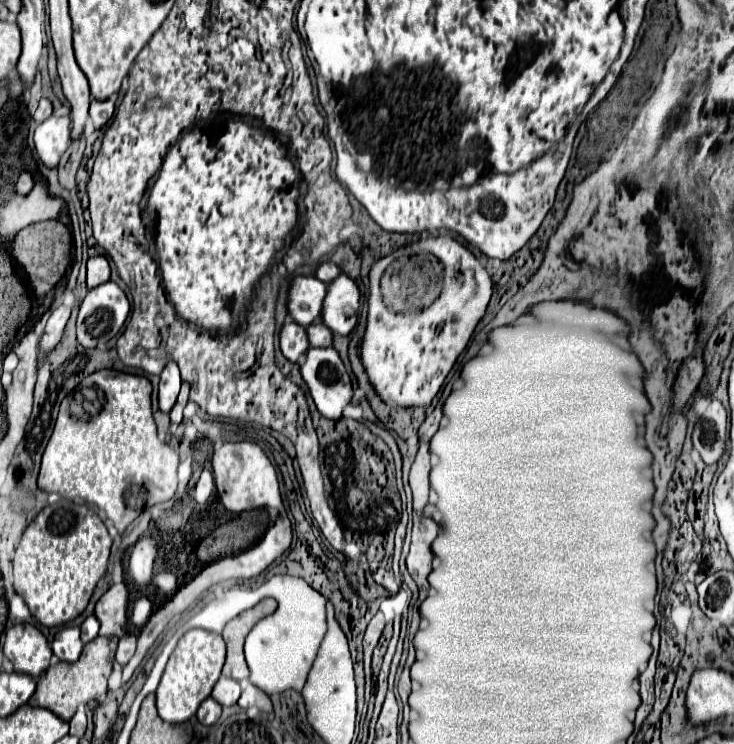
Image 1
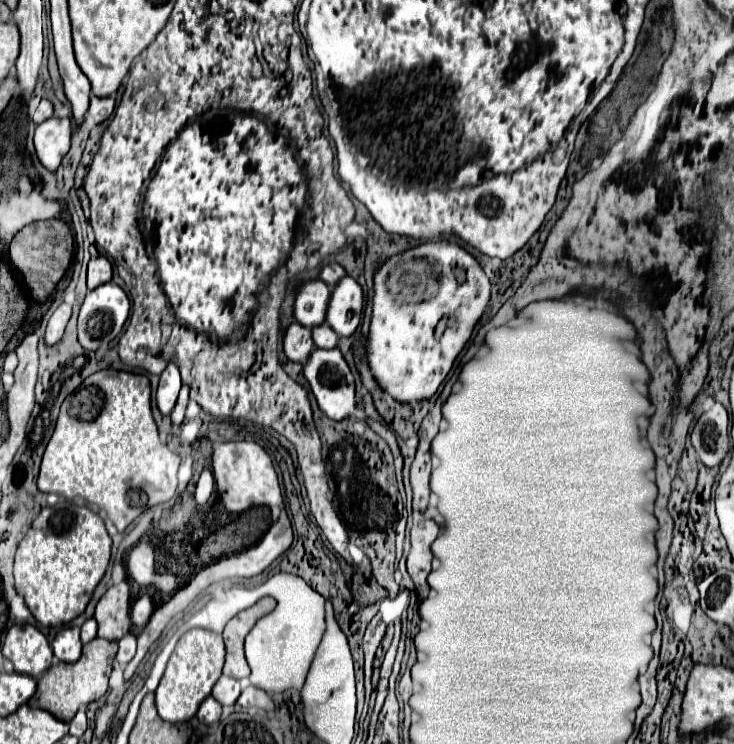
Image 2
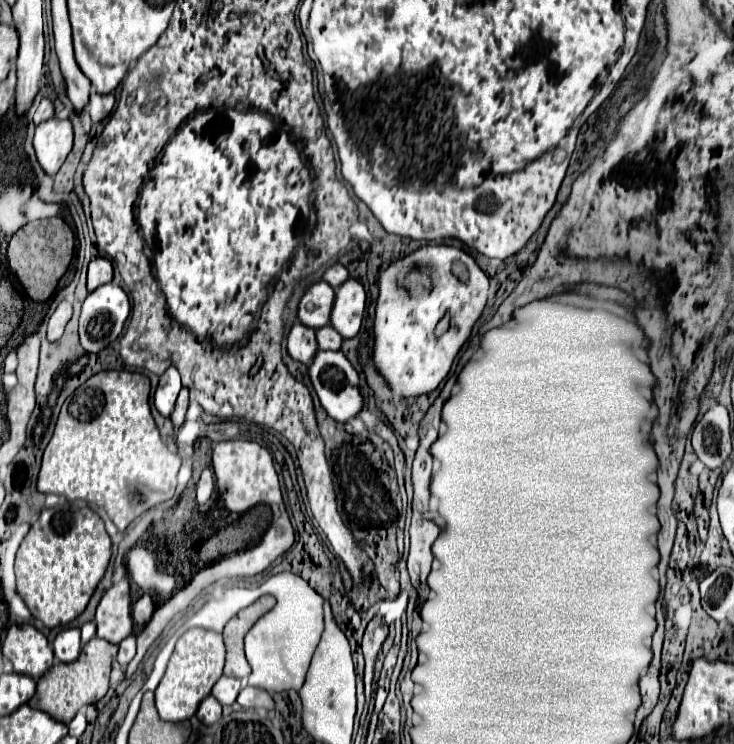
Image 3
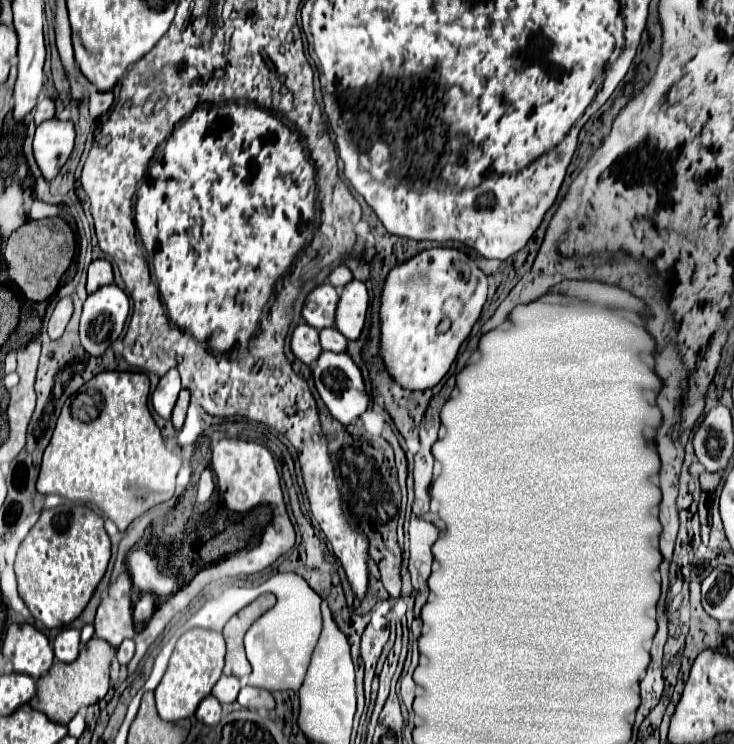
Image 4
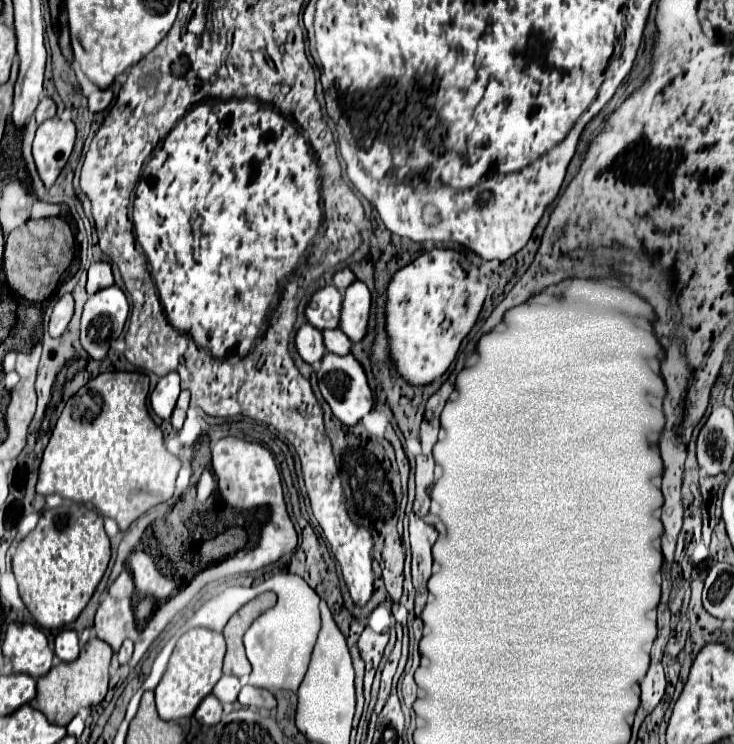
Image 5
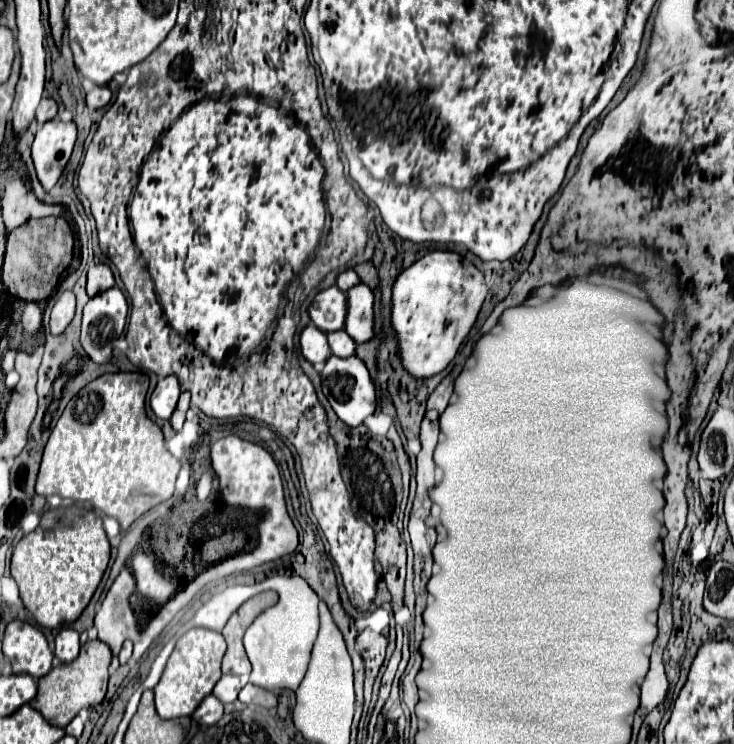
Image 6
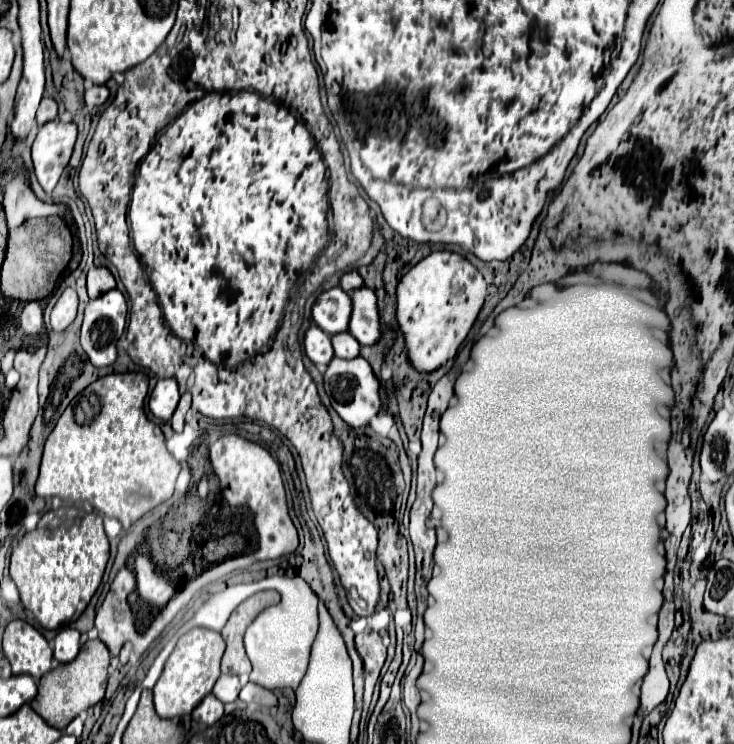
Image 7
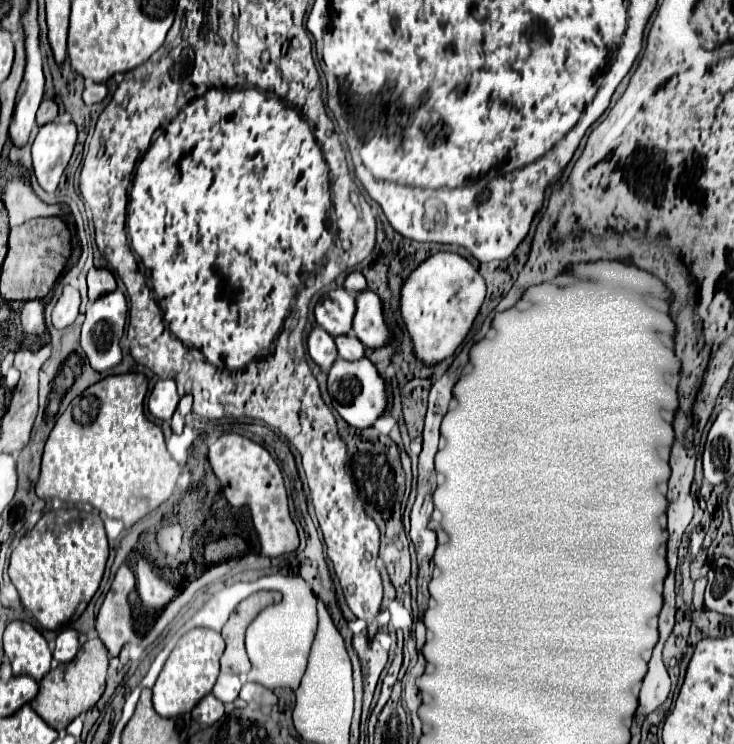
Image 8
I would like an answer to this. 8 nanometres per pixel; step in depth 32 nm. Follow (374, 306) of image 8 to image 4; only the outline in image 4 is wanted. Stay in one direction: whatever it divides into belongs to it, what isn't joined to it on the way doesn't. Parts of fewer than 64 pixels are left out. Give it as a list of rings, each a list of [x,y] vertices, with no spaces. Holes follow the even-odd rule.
[[[360,280],[348,282],[340,292],[340,300],[334,316],[336,318],[334,328],[348,340],[356,340],[362,332],[366,306],[368,306],[366,286]]]

